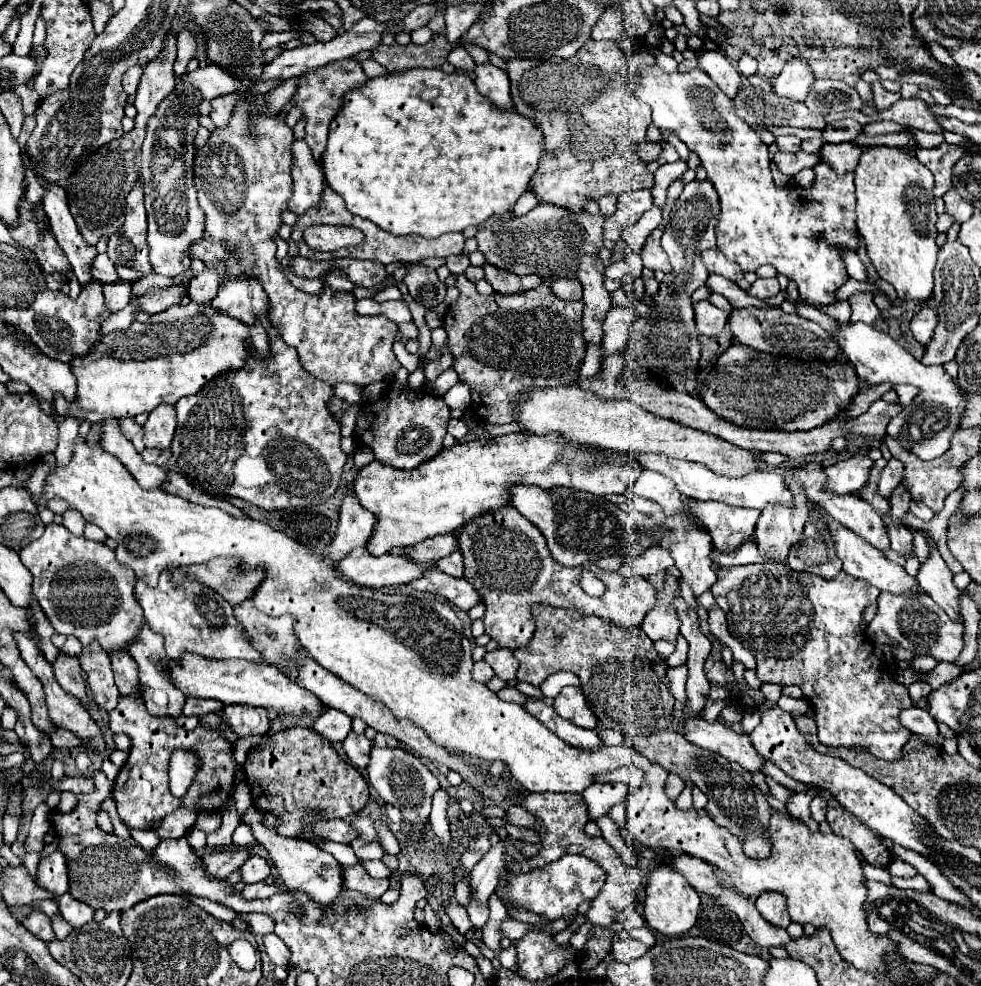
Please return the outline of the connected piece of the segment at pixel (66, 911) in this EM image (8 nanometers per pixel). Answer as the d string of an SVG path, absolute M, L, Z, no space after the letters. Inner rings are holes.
M71 894L59 896L57 904L59 904L59 910L61 910L61 916L67 922L71 922L75 928L81 928L83 924L93 920L93 910L87 904L77 902L75 898L71 898Z

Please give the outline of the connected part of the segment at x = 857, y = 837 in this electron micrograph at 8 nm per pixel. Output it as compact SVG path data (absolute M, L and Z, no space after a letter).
M827 808L827 822L831 824L831 830L835 834L841 834L853 842L855 848L863 852L869 864L885 868L885 864L891 860L891 854L885 850L877 834L865 826L857 816L849 814L845 808Z

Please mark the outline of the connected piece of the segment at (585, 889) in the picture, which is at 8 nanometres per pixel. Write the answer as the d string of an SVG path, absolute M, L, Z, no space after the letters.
M563 856L527 874L508 873L507 886L503 888L497 886L497 894L501 896L503 902L511 900L547 920L557 920L557 918L573 918L577 906L581 902L591 902L599 894L603 884L605 884L605 872L593 860L585 856Z

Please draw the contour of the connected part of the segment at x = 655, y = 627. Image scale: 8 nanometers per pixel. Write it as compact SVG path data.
M667 576L665 588L657 590L657 606L651 610L643 622L643 632L655 640L667 640L671 644L677 642L679 636L679 616L675 612L675 592L679 590L679 582L673 576Z

